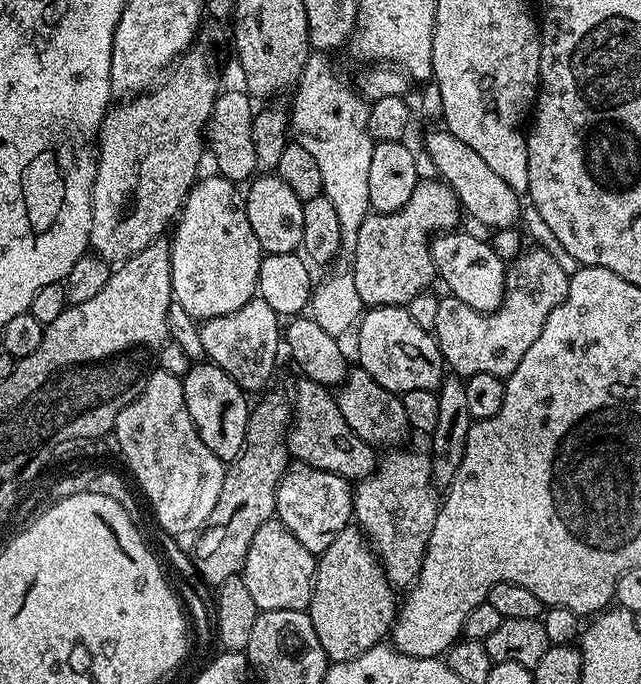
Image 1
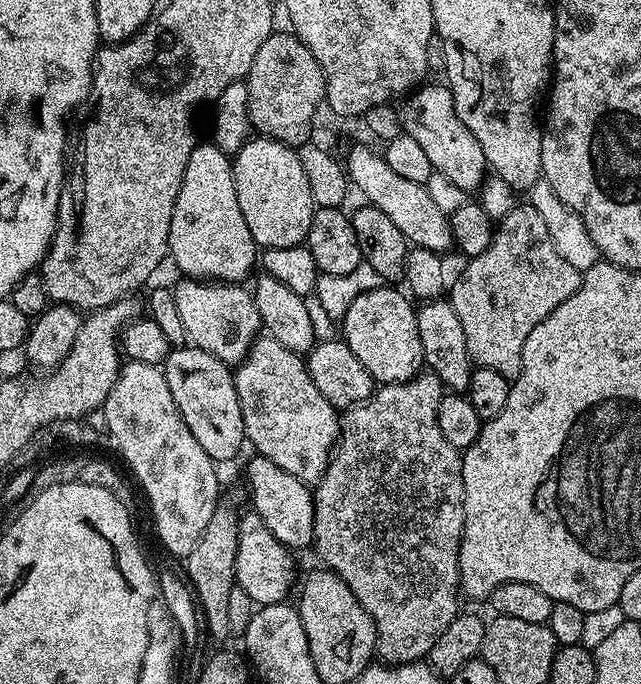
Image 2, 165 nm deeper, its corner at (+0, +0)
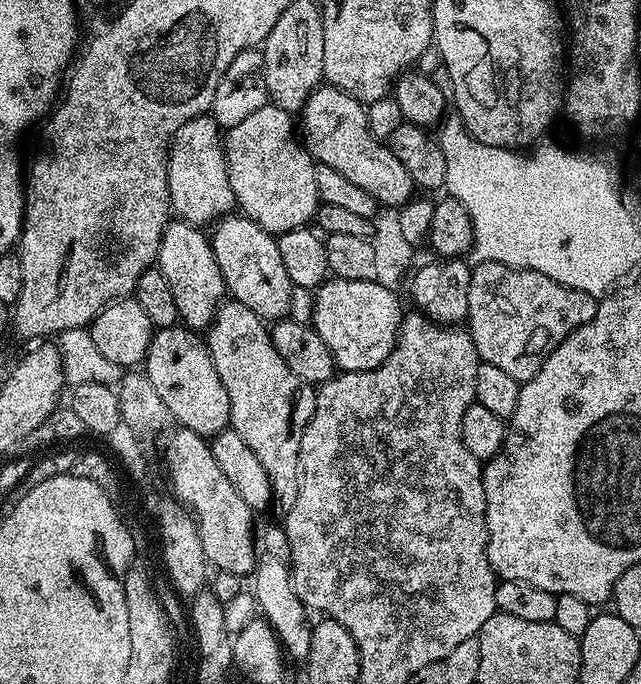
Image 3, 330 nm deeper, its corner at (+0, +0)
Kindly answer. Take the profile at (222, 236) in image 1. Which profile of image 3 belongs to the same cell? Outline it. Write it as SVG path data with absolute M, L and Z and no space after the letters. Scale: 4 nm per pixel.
M211 114L190 118L172 140L168 153L168 198L171 211L179 219L197 226L211 225L236 208L234 190L230 190L222 130Z

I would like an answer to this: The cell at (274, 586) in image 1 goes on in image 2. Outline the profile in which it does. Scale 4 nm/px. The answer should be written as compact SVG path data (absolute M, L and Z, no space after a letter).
M251 510L245 511L238 520L238 558L236 559L236 587L246 590L250 594L253 605L263 606L266 604L283 604L289 599L288 595L293 595L296 580L296 564L292 561L293 553L270 530L266 530L266 522L258 518L258 514Z

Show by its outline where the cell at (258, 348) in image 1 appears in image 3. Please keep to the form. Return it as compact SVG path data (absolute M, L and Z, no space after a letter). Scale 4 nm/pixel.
M173 219L162 234L156 264L174 293L174 303L178 306L183 327L207 329L226 299L226 289L222 270L218 270L218 258L214 258L212 242L205 229L186 220Z

